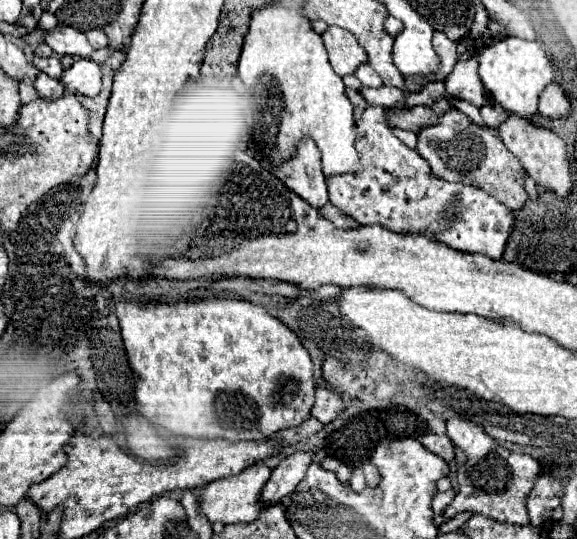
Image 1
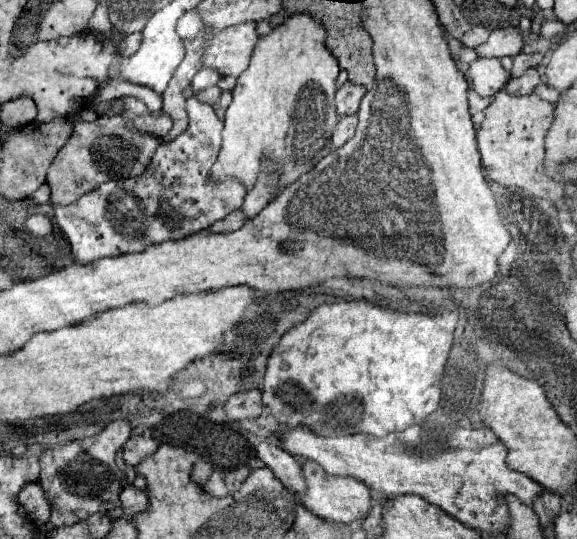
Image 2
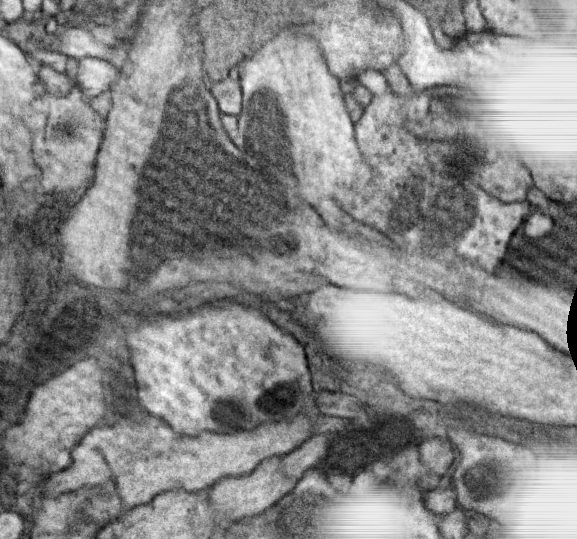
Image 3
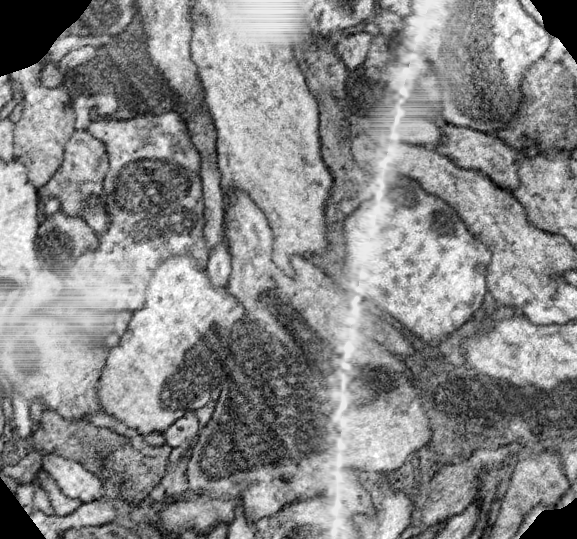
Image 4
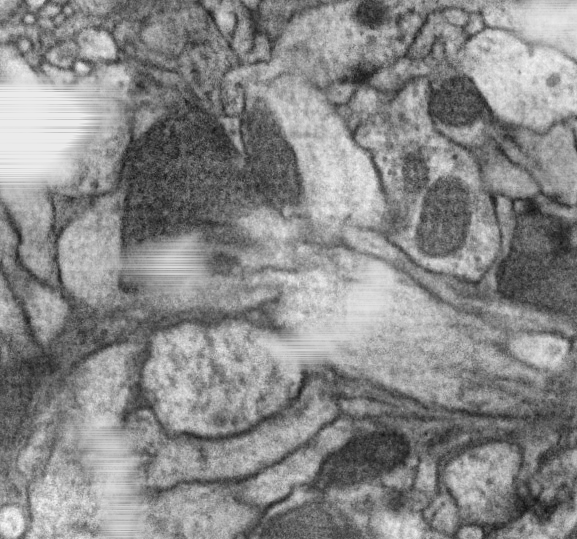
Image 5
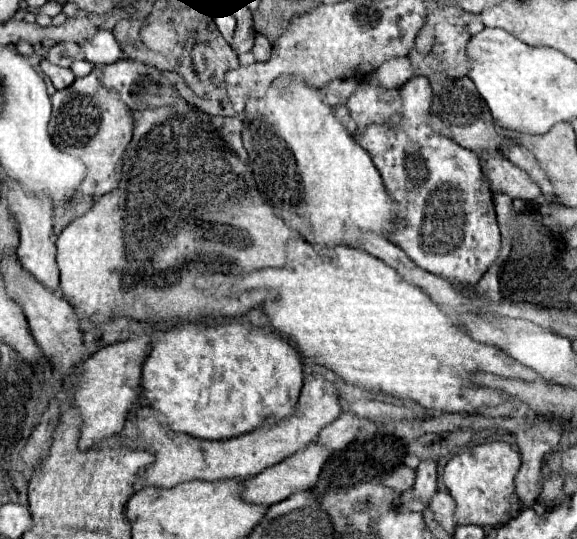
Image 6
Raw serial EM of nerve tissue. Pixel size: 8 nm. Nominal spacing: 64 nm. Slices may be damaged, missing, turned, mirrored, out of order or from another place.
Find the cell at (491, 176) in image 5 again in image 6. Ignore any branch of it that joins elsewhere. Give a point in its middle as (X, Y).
(512, 180)

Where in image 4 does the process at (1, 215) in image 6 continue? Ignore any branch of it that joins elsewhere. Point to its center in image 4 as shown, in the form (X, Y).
(452, 488)

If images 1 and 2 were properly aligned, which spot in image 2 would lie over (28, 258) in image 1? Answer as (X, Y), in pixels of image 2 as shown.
(548, 258)

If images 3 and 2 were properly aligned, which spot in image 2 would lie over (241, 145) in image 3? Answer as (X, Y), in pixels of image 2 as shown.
(335, 145)

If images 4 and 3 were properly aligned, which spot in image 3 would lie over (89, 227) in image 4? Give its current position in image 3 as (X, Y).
(448, 141)

